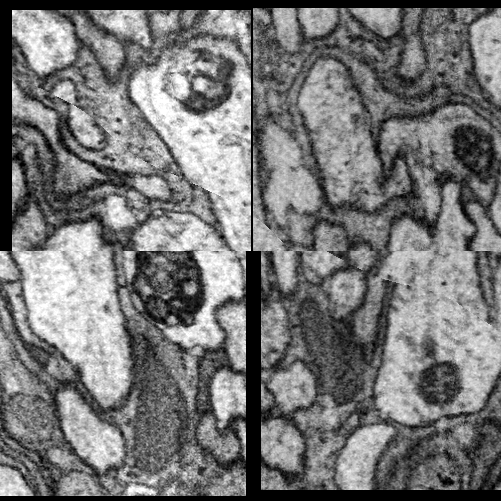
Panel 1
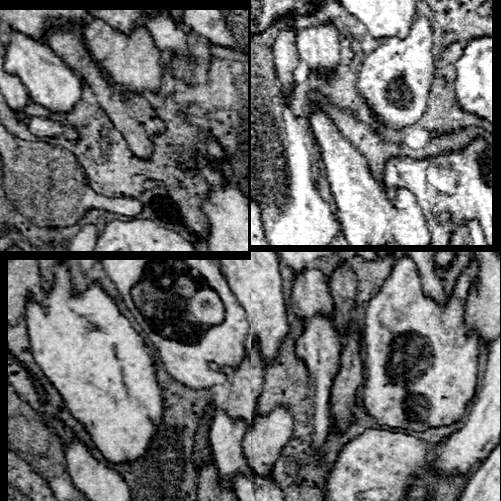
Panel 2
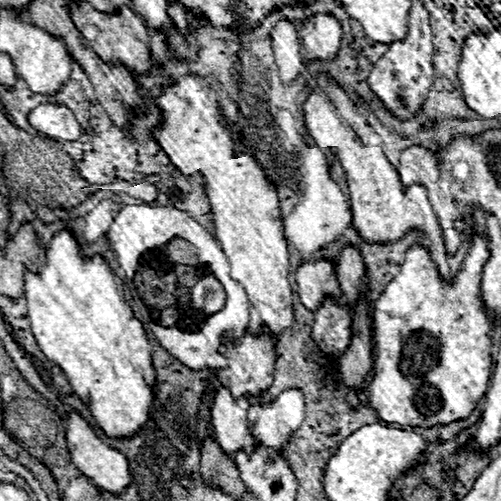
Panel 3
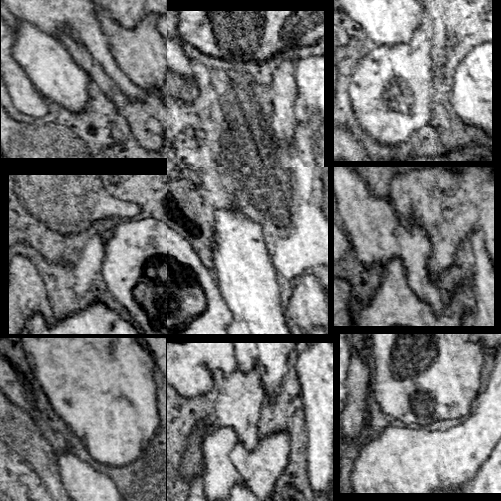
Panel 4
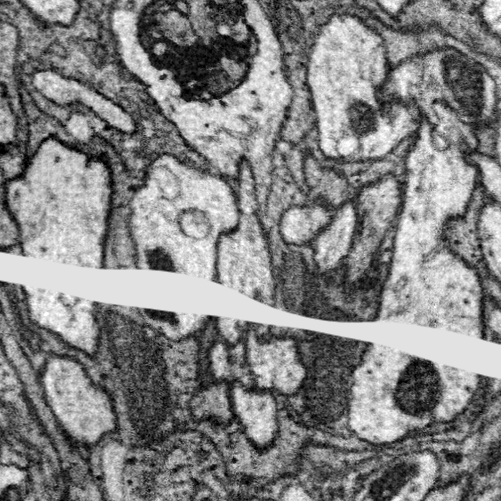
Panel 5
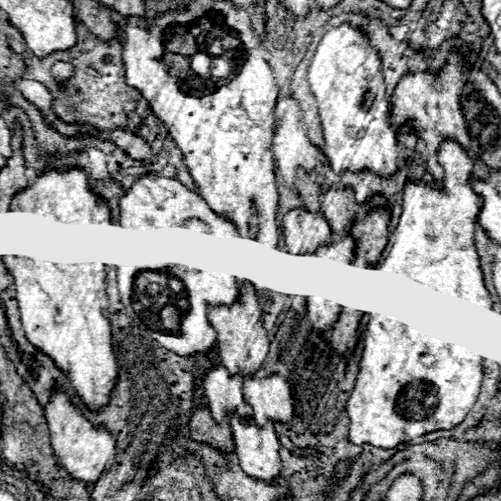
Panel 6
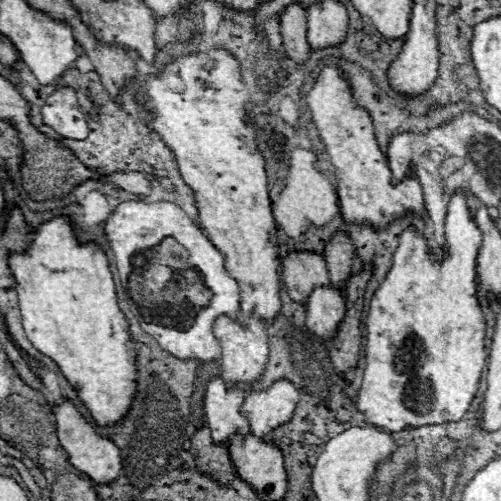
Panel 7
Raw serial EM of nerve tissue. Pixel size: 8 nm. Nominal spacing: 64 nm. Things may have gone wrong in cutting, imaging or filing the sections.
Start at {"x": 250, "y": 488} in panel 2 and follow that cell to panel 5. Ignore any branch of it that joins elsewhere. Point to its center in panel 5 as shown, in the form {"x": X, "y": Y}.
{"x": 257, "y": 413}

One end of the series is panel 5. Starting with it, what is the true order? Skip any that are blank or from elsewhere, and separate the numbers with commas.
5, 6, 1, 7, 3, 2, 4

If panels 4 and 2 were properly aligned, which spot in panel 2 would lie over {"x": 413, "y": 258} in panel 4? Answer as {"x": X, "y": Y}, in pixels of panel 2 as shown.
{"x": 419, "y": 267}

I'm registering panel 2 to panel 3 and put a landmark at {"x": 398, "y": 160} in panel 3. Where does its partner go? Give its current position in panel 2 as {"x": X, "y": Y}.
{"x": 380, "y": 156}

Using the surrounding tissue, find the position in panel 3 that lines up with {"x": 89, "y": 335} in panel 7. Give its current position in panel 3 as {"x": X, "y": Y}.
{"x": 98, "y": 333}

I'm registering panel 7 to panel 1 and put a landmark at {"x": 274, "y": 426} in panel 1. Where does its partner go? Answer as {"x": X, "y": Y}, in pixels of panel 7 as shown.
{"x": 254, "y": 433}

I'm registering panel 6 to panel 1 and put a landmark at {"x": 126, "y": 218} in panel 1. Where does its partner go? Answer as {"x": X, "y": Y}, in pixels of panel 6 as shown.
{"x": 109, "y": 184}

